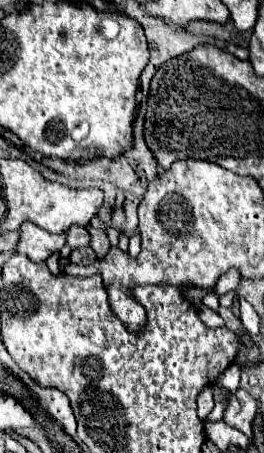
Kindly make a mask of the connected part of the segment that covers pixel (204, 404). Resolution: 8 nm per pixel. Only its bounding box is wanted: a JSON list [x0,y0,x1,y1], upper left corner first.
[198,387,214,419]

